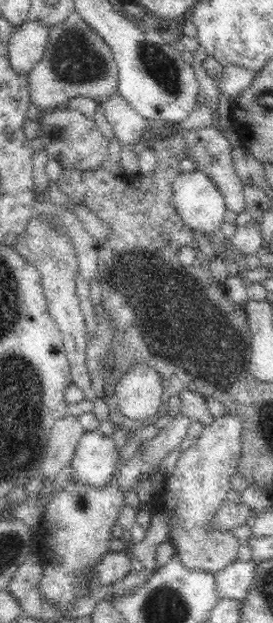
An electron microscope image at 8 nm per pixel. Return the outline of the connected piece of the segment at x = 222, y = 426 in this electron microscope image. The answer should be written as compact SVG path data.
M233 414L226 419L215 420L205 426L198 443L181 452L181 456L174 467L165 469L166 486L164 490L155 491L149 485L144 490L144 506L150 514L162 509L168 515L167 538L175 550L176 556L184 569L189 572L210 573L212 576L219 574L224 568L237 561L240 539L230 529L218 527L214 518L218 516L224 504L230 500L228 492L233 490L233 478L238 475L237 467L241 456L241 425Z

